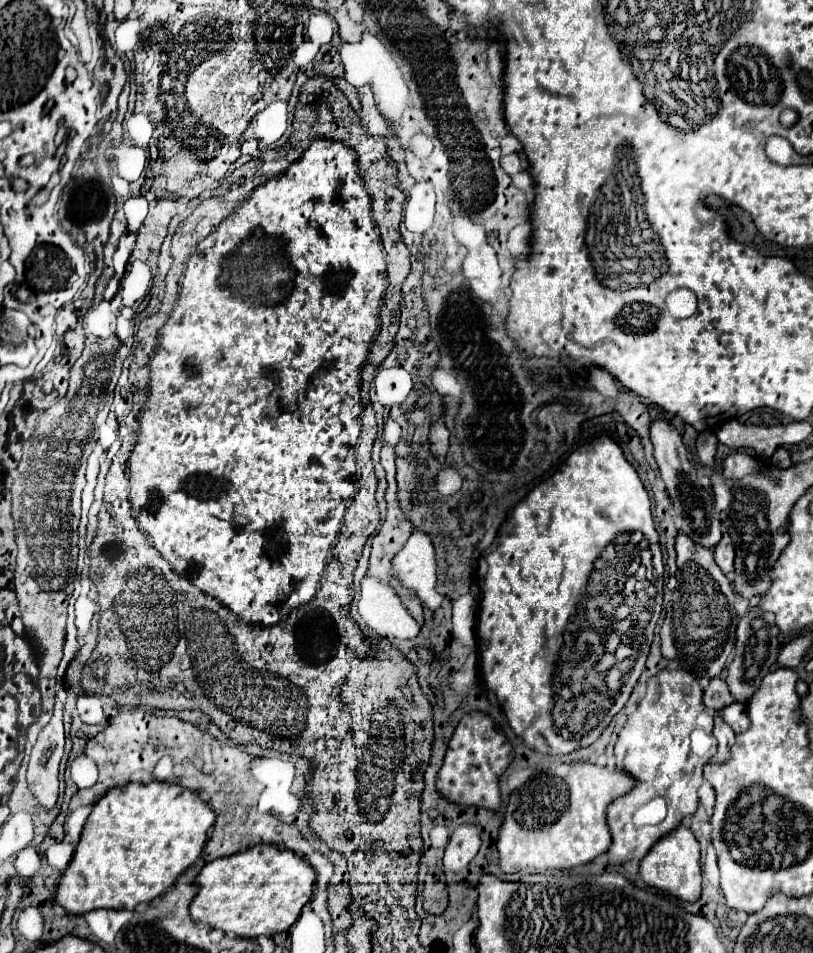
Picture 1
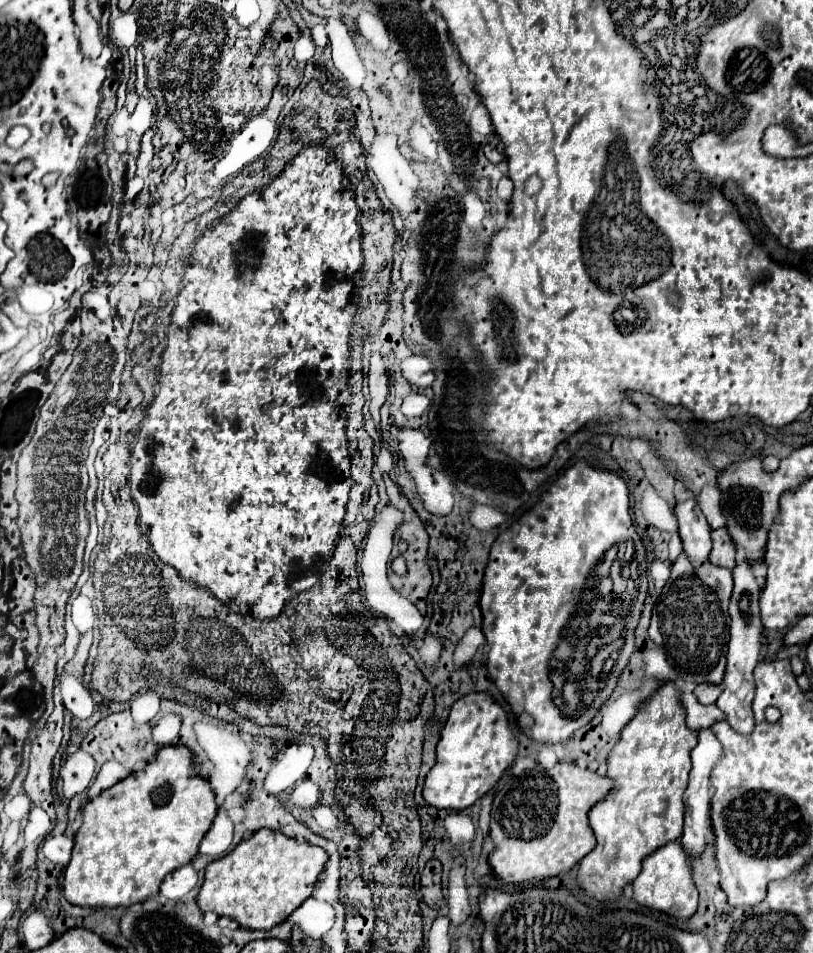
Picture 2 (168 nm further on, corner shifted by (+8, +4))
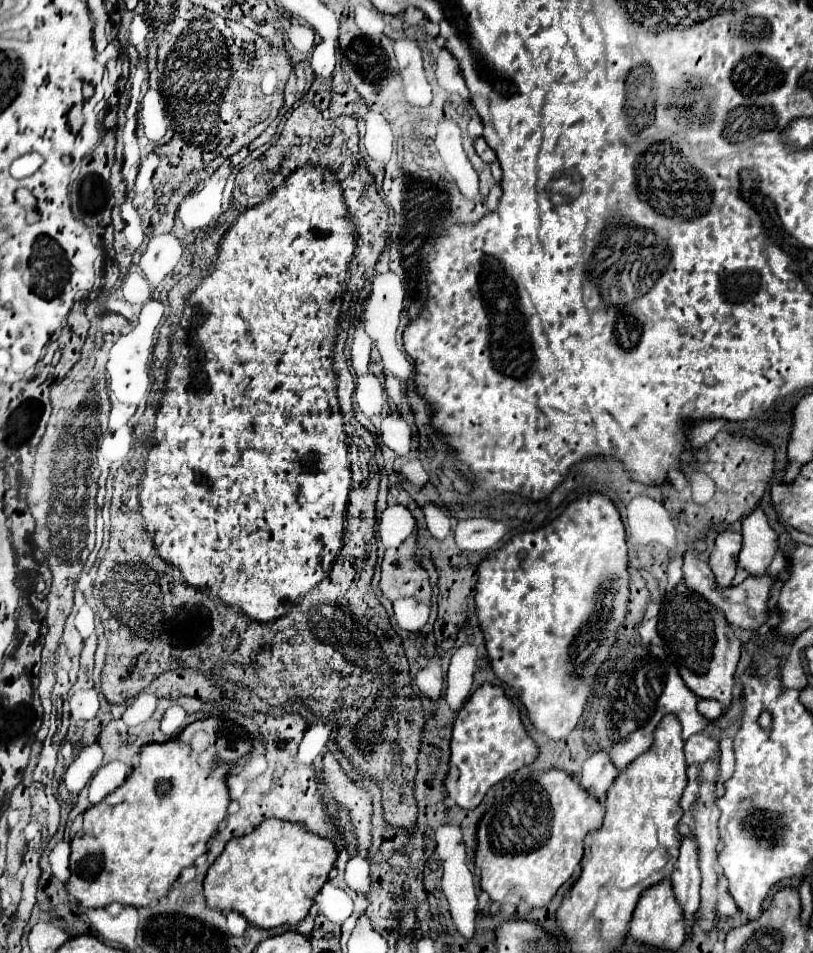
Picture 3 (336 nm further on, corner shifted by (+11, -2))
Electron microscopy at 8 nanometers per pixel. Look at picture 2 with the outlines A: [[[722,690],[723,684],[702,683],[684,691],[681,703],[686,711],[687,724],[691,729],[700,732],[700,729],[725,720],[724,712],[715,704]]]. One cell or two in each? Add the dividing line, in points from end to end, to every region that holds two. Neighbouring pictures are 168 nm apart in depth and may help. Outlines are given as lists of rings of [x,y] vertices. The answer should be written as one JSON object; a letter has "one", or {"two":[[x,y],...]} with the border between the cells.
{"A":{"two":[[691,689],[692,694],[699,702],[714,704]]}}

